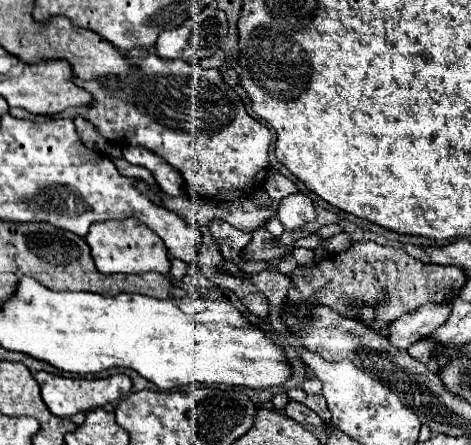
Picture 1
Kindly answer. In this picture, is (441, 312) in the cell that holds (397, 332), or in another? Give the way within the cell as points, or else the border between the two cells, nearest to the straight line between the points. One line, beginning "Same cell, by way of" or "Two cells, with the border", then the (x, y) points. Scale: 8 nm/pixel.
Same cell, by way of (419, 318)

